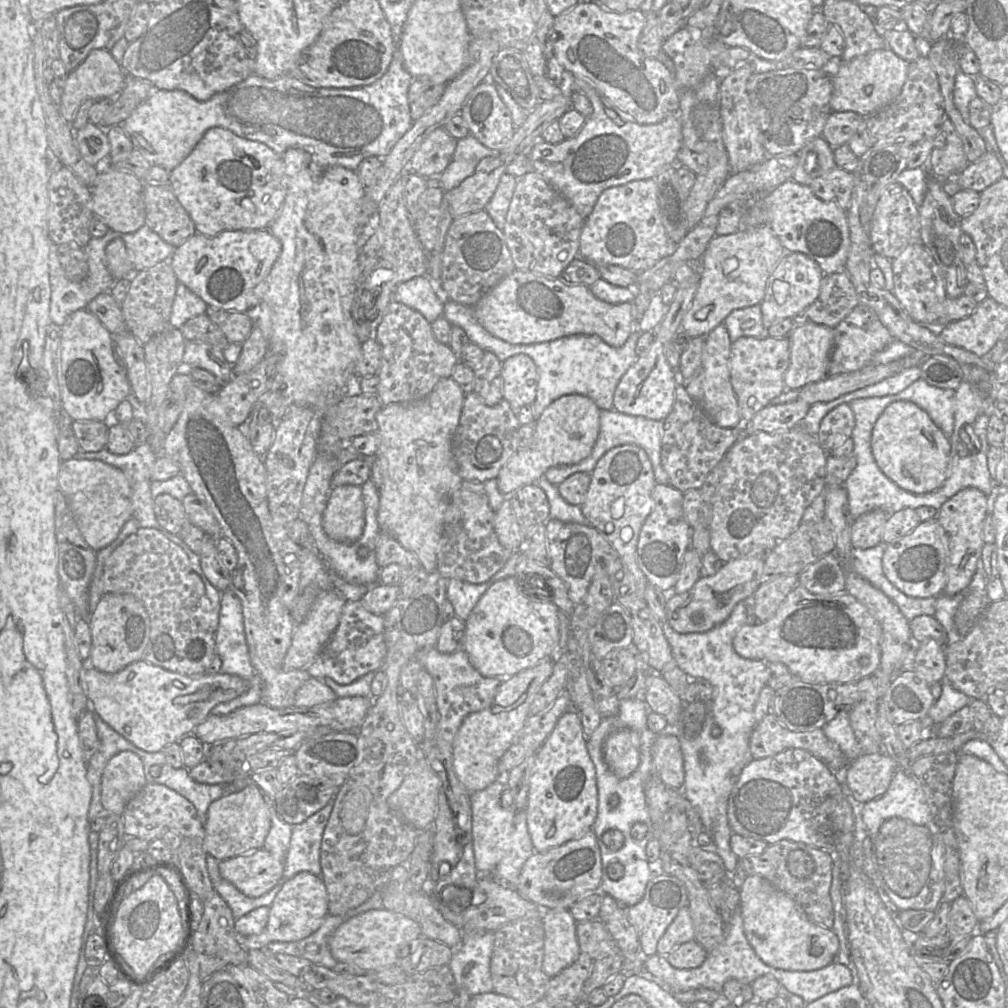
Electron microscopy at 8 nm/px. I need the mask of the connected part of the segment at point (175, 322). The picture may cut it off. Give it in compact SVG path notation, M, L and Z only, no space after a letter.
M183 284L177 286L169 325L179 329L187 320L205 314L207 303Z

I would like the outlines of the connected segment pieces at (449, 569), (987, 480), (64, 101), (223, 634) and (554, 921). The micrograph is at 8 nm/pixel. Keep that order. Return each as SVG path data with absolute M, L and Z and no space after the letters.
M463 480L454 492L444 516L436 570L444 578L472 584L488 581L506 563L512 552L503 548L494 531L491 509L483 483Z
M991 412L982 414L981 416L978 417L977 421L972 425L973 432L978 437L981 443L981 449L977 453L970 454L969 456L968 455L965 457L953 456L950 463L949 476L941 485L941 487L931 492L923 494L914 494L903 490L895 483L891 483L893 487L895 487L902 493L896 493L899 496L899 498L895 497L894 502L883 503L884 507L882 509L888 511L887 514L892 514L904 508L916 509L920 506L931 506L936 509L939 509L945 501L947 501L949 498L955 495L958 491L967 487L976 488L981 492L983 492L986 496L988 496L989 499L993 498L996 495L996 488L992 480L991 474L989 472L987 462L987 451L990 446L987 439L987 427L990 414Z
M105 48L93 49L86 59L74 70L70 71L61 91L60 111L69 122L84 101L88 99L100 100L108 97L117 97L128 75L118 62Z
M223 591L223 593L224 594L219 598L218 605L215 608L215 620L217 620L216 653L217 656L222 659L220 673L235 675L242 678L247 683L247 689L243 694L231 701L215 706L211 710L210 715L226 715L236 709L251 706L261 701L261 683L250 659L249 648L243 627L241 603L232 592Z
M569 909L543 910L542 921L545 931L542 970L553 977L581 954L576 934L578 922Z

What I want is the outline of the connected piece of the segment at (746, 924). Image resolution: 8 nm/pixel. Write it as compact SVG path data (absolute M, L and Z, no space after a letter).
M748 875L740 889L743 928L749 944L767 965L792 971L813 971L835 961L839 940L832 929L816 924L787 894L759 875Z

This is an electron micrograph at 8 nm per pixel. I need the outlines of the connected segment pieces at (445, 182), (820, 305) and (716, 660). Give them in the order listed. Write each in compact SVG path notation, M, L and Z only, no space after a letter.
M471 134L458 140L450 163L440 175L441 188L445 192L456 188L464 179L473 174L482 158L495 153Z
M846 270L824 274L818 298L792 319L795 325L815 323L834 328L858 304L857 291Z
M743 600L734 607L724 622L706 632L682 634L671 628L668 621L663 625L674 663L690 679L703 678L714 687L710 714L706 717L700 733L697 736L686 736L678 731L673 732L680 735L685 772L682 791L697 812L704 831L710 834L715 851L723 860L726 871L733 871L740 861L730 847L733 831L727 818L728 797L742 770L753 759L749 741L757 725L754 707L770 676L766 662L743 658L733 648L736 633L746 624L747 601Z

